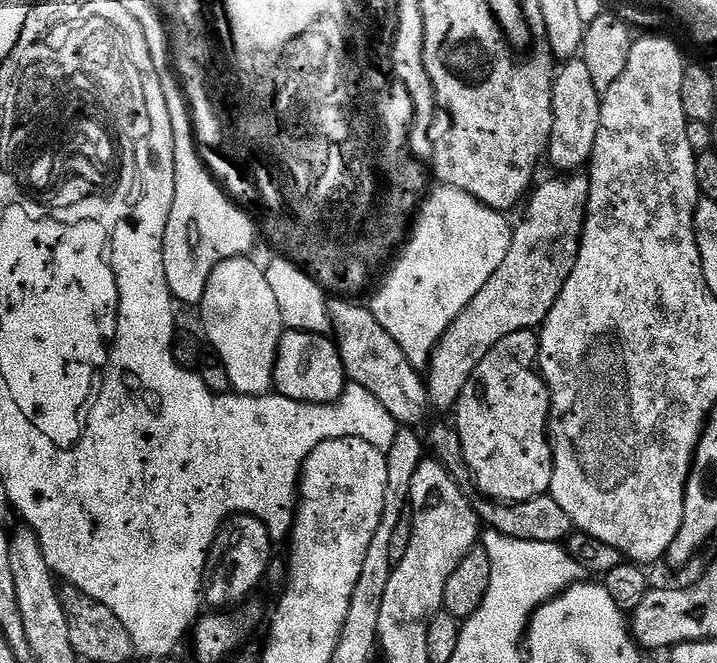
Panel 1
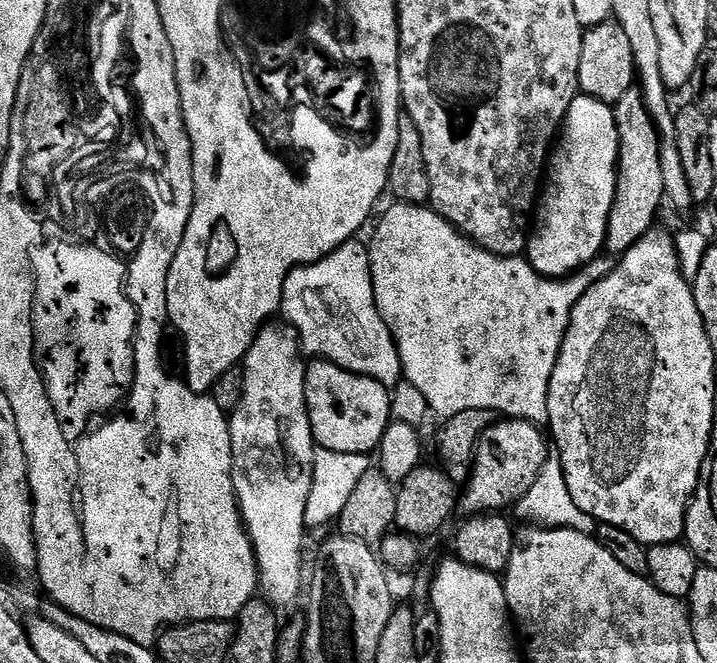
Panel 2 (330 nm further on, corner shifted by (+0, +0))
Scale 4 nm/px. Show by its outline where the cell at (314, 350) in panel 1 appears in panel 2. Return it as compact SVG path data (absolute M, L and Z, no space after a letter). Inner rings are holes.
M313 359L304 369L304 389L306 390L306 406L312 427L312 439L327 452L342 454L372 454L379 449L384 431L392 420L392 398L389 389L372 380L369 376L360 376L356 372L348 372L343 364L332 364L328 360Z

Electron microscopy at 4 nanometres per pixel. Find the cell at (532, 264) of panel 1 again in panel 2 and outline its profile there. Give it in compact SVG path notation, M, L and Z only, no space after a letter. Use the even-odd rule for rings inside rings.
M633 86L614 106L618 138L620 139L620 166L616 178L616 205L608 215L608 238L606 248L609 253L629 252L639 240L653 231L660 203L665 203L664 182L662 180L662 158L660 157L660 136L656 124L644 105L639 87Z

